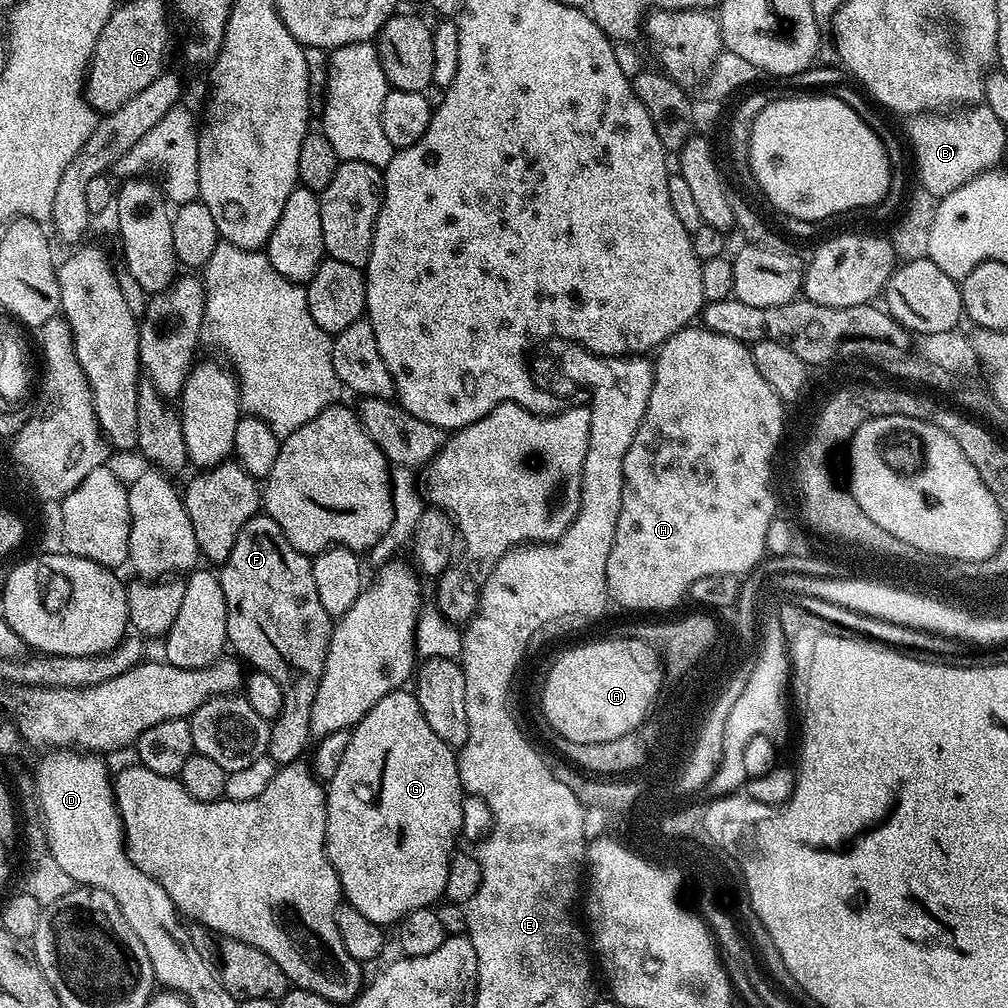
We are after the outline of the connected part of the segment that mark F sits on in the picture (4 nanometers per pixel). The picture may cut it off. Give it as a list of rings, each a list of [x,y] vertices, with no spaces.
[[[257,514],[250,518],[250,522],[246,522],[246,526],[242,526],[242,534],[238,534],[238,542],[234,542],[234,550],[230,550],[230,558],[219,569],[218,575],[222,594],[226,598],[226,630],[230,648],[237,652],[233,653],[241,661],[249,660],[253,669],[270,674],[270,678],[282,686],[282,714],[271,721],[266,754],[277,766],[297,763],[303,757],[300,755],[309,751],[308,740],[313,737],[310,706],[314,706],[314,694],[318,694],[318,682],[322,682],[326,650],[330,646],[334,623],[334,618],[322,610],[322,602],[318,602],[312,560],[290,546],[278,522],[274,522],[267,514]]]

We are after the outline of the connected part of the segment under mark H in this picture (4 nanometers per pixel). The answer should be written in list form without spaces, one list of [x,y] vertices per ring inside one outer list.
[[[689,326],[678,330],[665,344],[660,345],[654,356],[652,370],[652,389],[646,406],[646,414],[642,418],[642,426],[634,434],[634,442],[630,442],[630,450],[626,450],[626,458],[622,466],[624,489],[622,490],[622,510],[618,514],[614,542],[610,550],[610,558],[606,558],[606,582],[608,595],[624,608],[633,608],[636,614],[653,614],[663,608],[672,608],[680,599],[688,596],[690,586],[698,582],[698,578],[706,578],[706,574],[734,574],[743,577],[765,559],[766,530],[770,530],[770,522],[777,519],[776,496],[772,493],[772,455],[784,436],[783,400],[770,390],[766,378],[758,374],[758,366],[754,366],[752,349],[741,340],[726,338],[726,334],[712,332],[703,326]]]

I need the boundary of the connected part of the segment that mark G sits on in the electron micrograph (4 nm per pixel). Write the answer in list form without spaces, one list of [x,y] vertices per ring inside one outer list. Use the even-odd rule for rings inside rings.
[[[401,690],[386,694],[379,702],[369,710],[364,717],[351,729],[349,746],[342,757],[332,780],[326,784],[326,834],[324,843],[328,849],[328,860],[334,866],[334,870],[340,879],[340,890],[343,899],[360,914],[366,914],[372,922],[381,926],[399,925],[400,921],[414,910],[433,907],[443,897],[446,886],[446,874],[457,851],[457,838],[461,835],[463,826],[463,800],[465,798],[464,785],[460,782],[460,766],[457,753],[454,748],[438,738],[434,730],[430,730],[430,722],[422,714],[415,695],[411,691]]]

